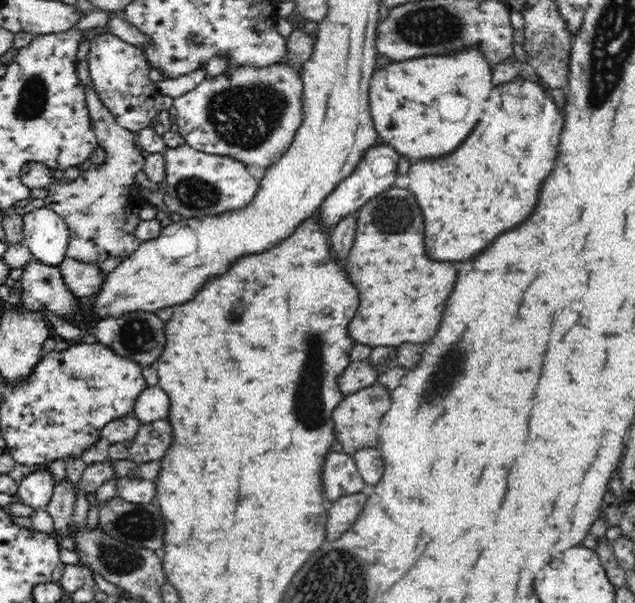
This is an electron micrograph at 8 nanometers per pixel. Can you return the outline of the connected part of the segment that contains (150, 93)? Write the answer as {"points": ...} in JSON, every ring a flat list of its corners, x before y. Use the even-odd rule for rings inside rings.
{"points":[[109,32,90,42,87,58,93,88,114,116,115,122,134,133,149,127,155,116,158,116,154,100,159,93,155,83,149,79,151,65,145,59,145,53]]}

